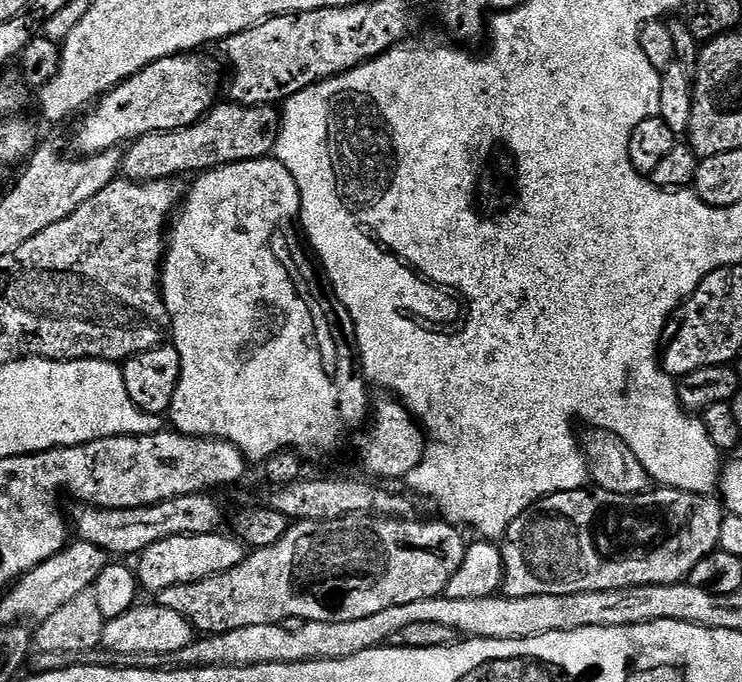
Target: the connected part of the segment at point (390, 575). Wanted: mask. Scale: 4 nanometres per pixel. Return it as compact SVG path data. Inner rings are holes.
M361 514L358 516L343 516L333 520L297 520L274 542L274 546L257 548L249 551L248 556L234 570L226 570L217 576L206 578L197 584L183 584L182 586L170 586L170 590L162 590L158 594L158 602L166 610L175 610L182 614L193 629L200 634L215 634L229 632L230 630L242 630L242 626L266 626L267 624L282 624L284 619L300 618L313 620L314 622L354 622L354 618L370 618L370 614L379 614L382 610L390 610L390 606L406 606L406 602L419 602L422 598L434 598L443 596L448 591L450 578L462 566L462 558L466 547L466 539L459 527L445 522L443 519L416 520L417 518L397 518L395 516L374 516Z

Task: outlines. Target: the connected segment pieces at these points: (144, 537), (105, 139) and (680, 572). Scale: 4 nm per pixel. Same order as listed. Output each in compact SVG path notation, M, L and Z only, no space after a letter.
M211 491L182 494L169 500L163 500L150 506L137 508L94 508L80 506L74 520L74 532L77 537L94 546L112 558L125 558L128 555L140 555L154 542L162 538L178 538L182 534L210 534L221 531L224 524L224 504L219 495Z
M204 54L158 58L158 62L150 62L150 66L105 92L95 101L94 107L87 113L89 116L81 122L72 140L77 153L93 156L99 152L110 152L120 146L116 144L127 145L149 132L173 132L189 128L202 119L217 103L222 64L219 59L211 60L200 55Z
M588 486L569 492L555 492L553 496L543 496L538 503L531 504L521 516L514 518L514 522L504 532L500 549L504 559L503 595L510 598L530 598L534 594L582 594L594 590L645 588L651 584L678 584L687 581L690 570L694 570L694 566L698 566L698 562L702 562L702 558L706 558L706 554L719 549L719 535L725 515L726 509L715 495L703 496L663 486L633 496L630 494L610 494L601 488Z

